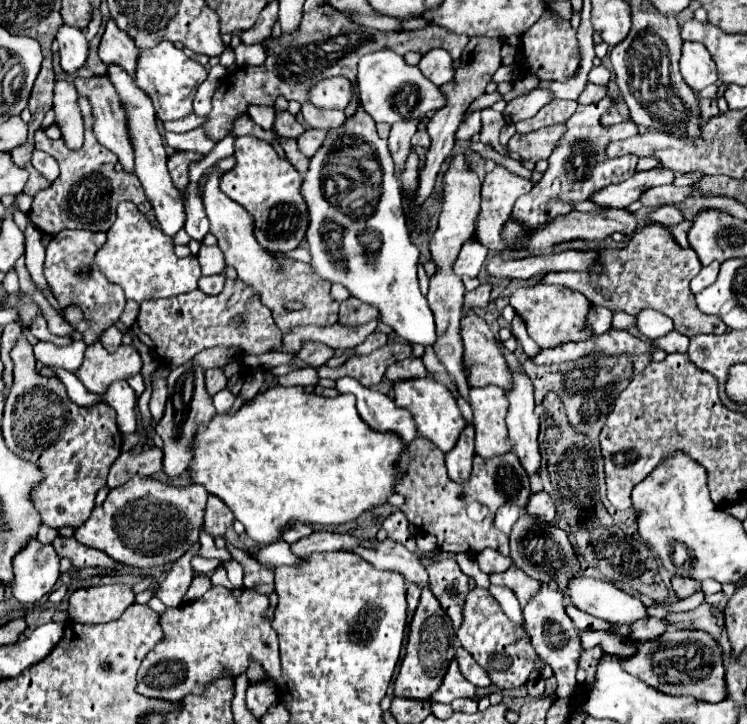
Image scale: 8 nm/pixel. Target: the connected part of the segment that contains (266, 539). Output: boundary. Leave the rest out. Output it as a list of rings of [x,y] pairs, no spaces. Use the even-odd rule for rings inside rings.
[[[276,384],[258,392],[238,412],[214,414],[206,426],[196,430],[192,454],[190,480],[202,484],[208,494],[218,496],[234,512],[234,518],[244,524],[254,542],[272,544],[282,536],[284,528],[296,522],[338,526],[384,504],[394,494],[392,486],[398,478],[394,462],[404,454],[404,444],[392,432],[370,430],[356,412],[354,396],[324,398],[306,394],[302,386],[284,388]]]

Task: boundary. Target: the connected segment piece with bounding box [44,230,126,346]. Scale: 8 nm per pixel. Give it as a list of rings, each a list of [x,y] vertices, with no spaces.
[[[72,230],[72,232],[60,232],[60,236],[52,238],[52,242],[46,248],[44,276],[54,292],[54,298],[58,300],[58,308],[64,310],[68,306],[78,306],[82,310],[84,320],[90,322],[90,328],[82,332],[82,340],[88,346],[98,342],[100,336],[120,320],[122,310],[126,306],[124,290],[108,282],[108,278],[94,264],[94,254],[104,246],[104,242],[106,242],[104,232]]]

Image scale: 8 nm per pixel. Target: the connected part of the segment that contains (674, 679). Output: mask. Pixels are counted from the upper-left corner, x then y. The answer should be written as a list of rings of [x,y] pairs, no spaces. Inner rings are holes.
[[[668,630],[654,642],[638,644],[638,654],[620,662],[628,674],[634,674],[660,692],[674,696],[694,696],[696,700],[704,702],[722,702],[728,696],[724,678],[726,660],[728,656],[722,652],[722,646],[710,634],[700,630]]]

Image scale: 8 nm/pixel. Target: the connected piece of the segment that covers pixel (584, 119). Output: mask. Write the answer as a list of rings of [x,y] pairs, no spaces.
[[[606,96],[596,104],[588,104],[588,106],[578,106],[576,112],[572,114],[572,118],[566,122],[566,134],[560,140],[558,148],[552,152],[552,156],[548,158],[548,170],[544,172],[542,180],[538,184],[534,184],[532,192],[526,196],[520,196],[512,208],[510,218],[516,220],[518,224],[524,226],[524,230],[534,232],[540,226],[552,222],[556,216],[560,214],[568,214],[572,210],[572,204],[578,200],[588,200],[588,196],[592,196],[592,192],[598,192],[600,188],[608,186],[608,184],[618,184],[628,180],[628,176],[634,176],[634,168],[638,158],[636,156],[622,156],[622,158],[614,158],[610,160],[608,156],[604,156],[604,148],[608,142],[612,140],[620,140],[620,138],[630,138],[638,134],[638,126],[634,122],[622,122],[610,128],[604,128],[600,124],[600,116],[604,114],[604,110],[608,110],[610,106],[614,106],[616,102]]]

